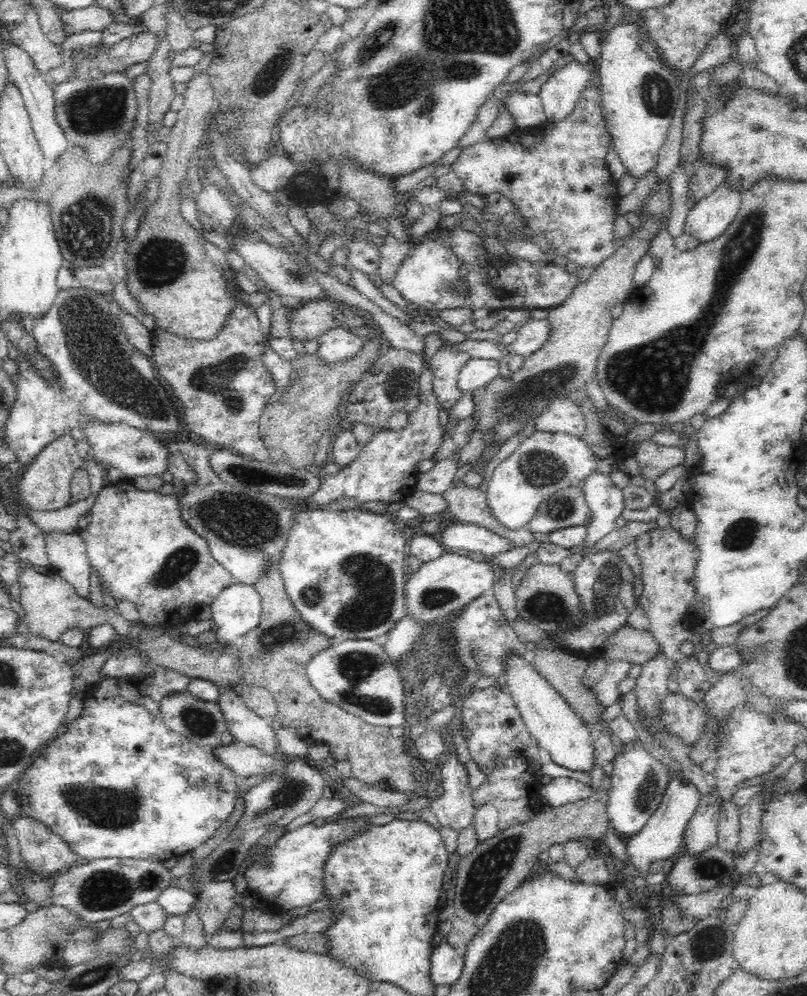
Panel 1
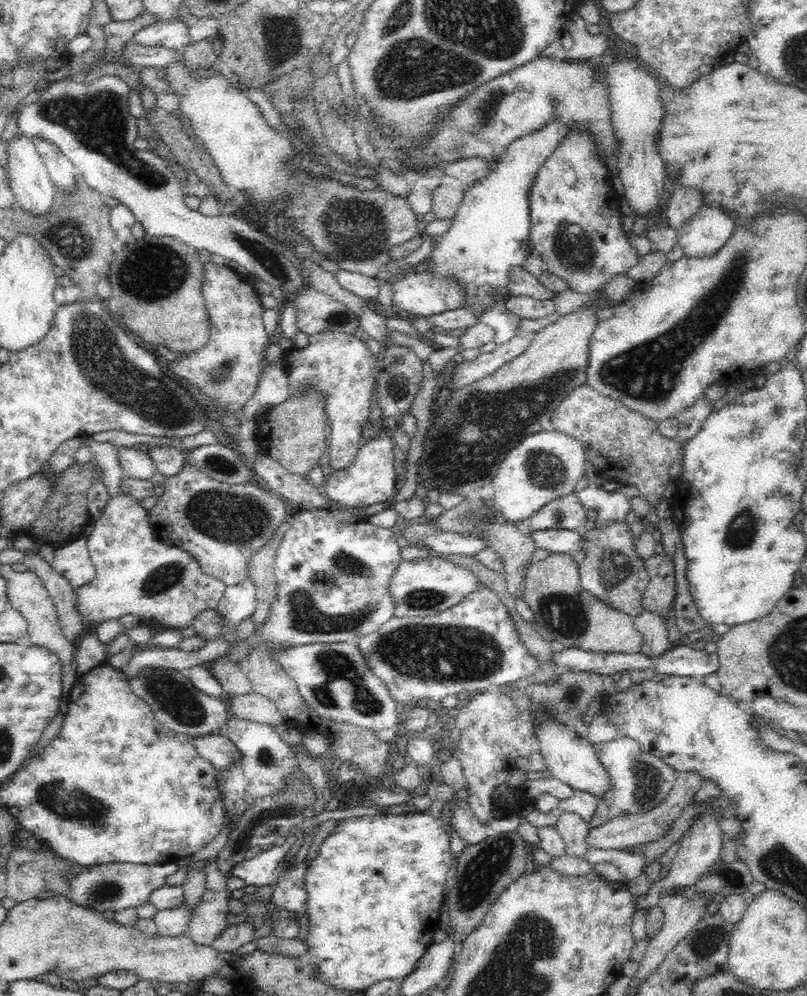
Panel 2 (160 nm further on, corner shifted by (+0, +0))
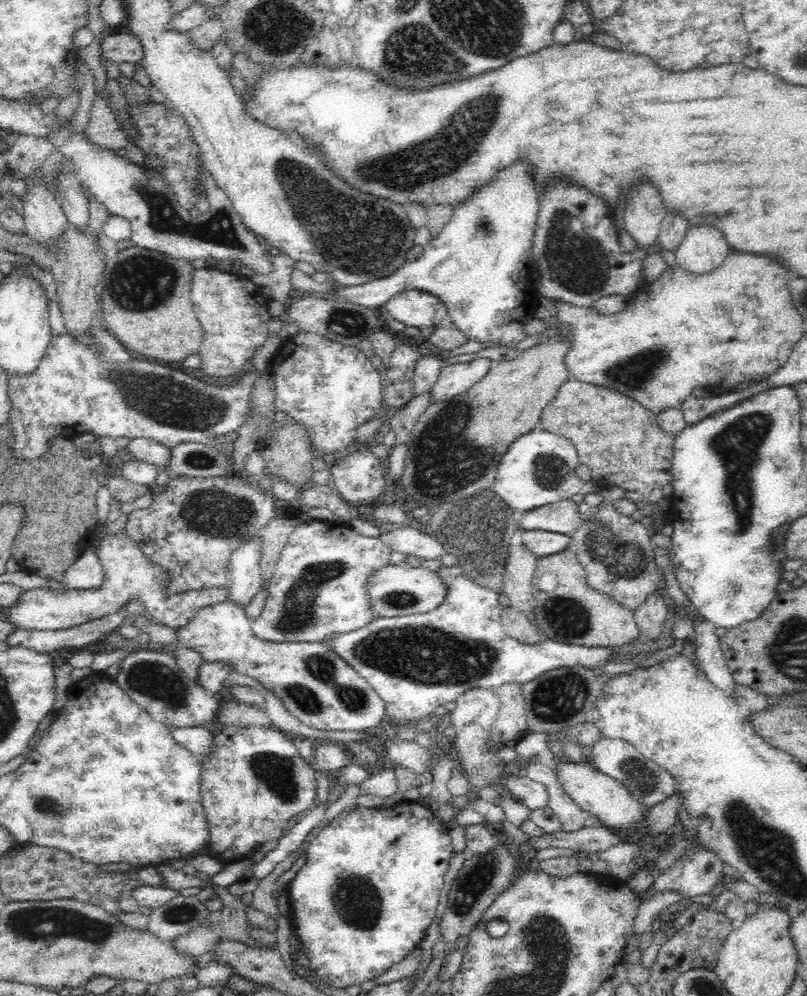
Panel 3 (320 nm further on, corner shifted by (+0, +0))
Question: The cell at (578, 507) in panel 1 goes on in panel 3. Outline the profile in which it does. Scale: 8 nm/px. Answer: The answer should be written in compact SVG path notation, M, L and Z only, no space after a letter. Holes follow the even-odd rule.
M568 499L523 512L519 526L522 530L546 530L572 534L584 521L577 506L576 502Z

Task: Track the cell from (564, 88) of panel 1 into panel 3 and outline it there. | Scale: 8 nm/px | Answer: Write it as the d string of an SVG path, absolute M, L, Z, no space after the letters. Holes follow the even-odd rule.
M518 162L512 168L502 170L498 176L494 176L468 200L456 205L442 233L423 246L419 258L413 261L407 260L390 276L376 278L362 285L334 287L323 295L336 302L353 302L374 310L375 307L382 308L392 296L404 290L423 290L441 300L441 304L447 310L447 322L463 332L467 340L493 342L490 348L512 348L513 344L518 344L527 337L523 325L535 317L533 311L538 306L537 285L531 276L536 264L532 254L532 243L538 208L538 192L534 190L530 168L528 164Z

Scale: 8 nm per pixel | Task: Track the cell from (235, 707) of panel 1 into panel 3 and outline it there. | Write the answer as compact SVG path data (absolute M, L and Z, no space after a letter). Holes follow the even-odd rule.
M276 726L270 727L225 727L214 737L210 754L201 761L202 806L208 819L209 837L203 848L207 854L220 862L238 862L251 857L251 853L268 848L280 840L288 820L310 811L316 798L316 765L306 763L298 753L290 736Z

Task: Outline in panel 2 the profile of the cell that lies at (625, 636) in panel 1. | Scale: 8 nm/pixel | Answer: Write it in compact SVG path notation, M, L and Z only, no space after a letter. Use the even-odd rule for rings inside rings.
M550 553L548 558L534 561L527 568L524 600L534 613L534 623L552 635L565 648L589 652L636 654L641 652L642 635L636 630L634 617L616 610L594 597L580 583L579 564L572 554Z

